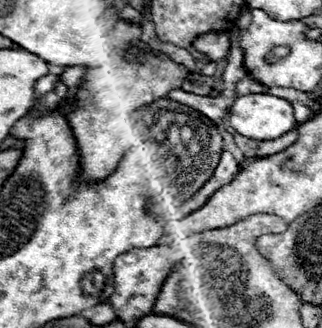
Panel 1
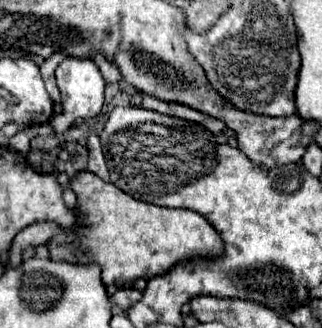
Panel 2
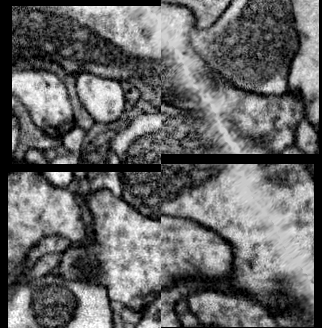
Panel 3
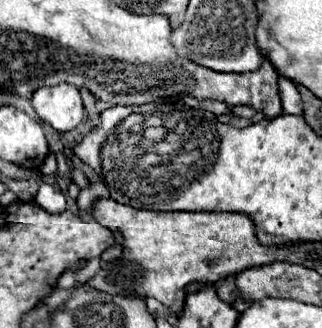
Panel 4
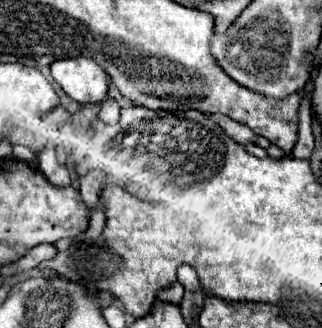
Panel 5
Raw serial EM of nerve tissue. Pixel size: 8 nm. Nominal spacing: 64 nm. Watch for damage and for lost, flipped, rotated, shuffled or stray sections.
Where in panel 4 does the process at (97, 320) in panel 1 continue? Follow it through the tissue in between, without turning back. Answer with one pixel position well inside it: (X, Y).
(292, 103)

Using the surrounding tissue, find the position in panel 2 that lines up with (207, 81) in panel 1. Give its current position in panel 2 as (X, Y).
(71, 150)

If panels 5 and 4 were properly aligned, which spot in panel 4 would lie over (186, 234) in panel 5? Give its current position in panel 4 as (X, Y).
(188, 227)

